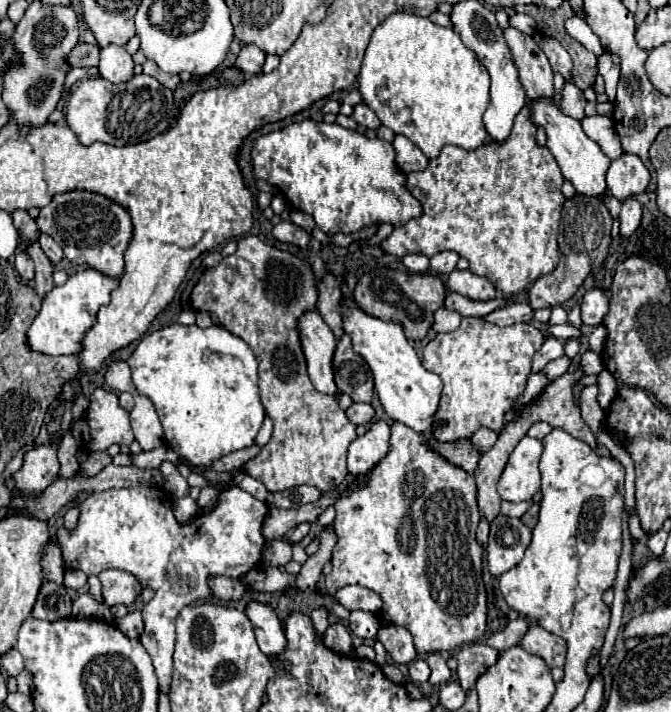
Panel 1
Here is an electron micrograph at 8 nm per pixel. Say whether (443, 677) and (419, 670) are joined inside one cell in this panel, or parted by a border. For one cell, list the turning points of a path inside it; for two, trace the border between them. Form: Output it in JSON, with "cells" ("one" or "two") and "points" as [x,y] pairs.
{"cells":"two","points":[[426,660],[426,662],[429,664],[429,667],[431,668],[431,676],[429,677],[428,681]]}

